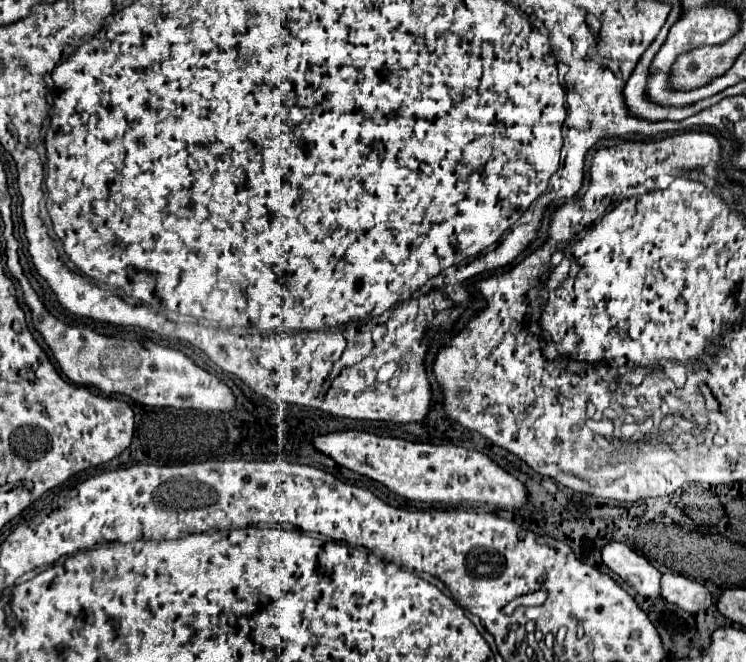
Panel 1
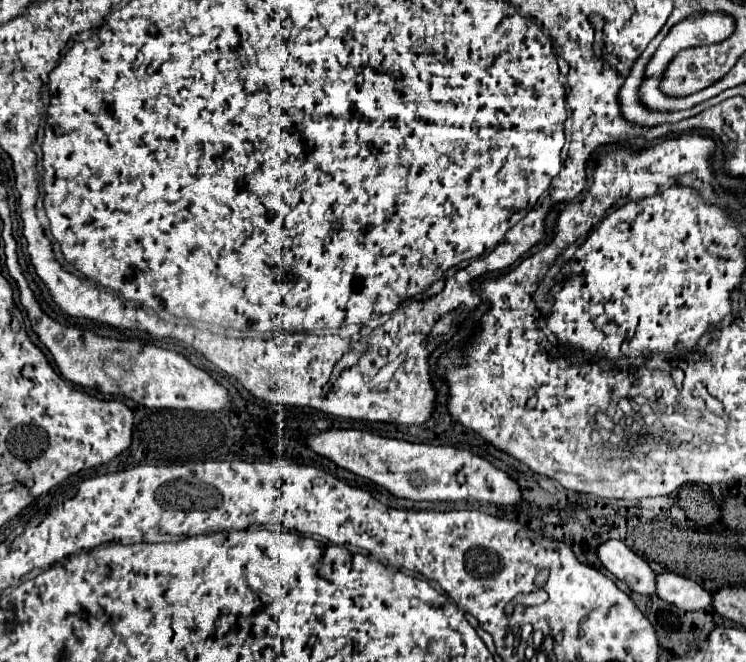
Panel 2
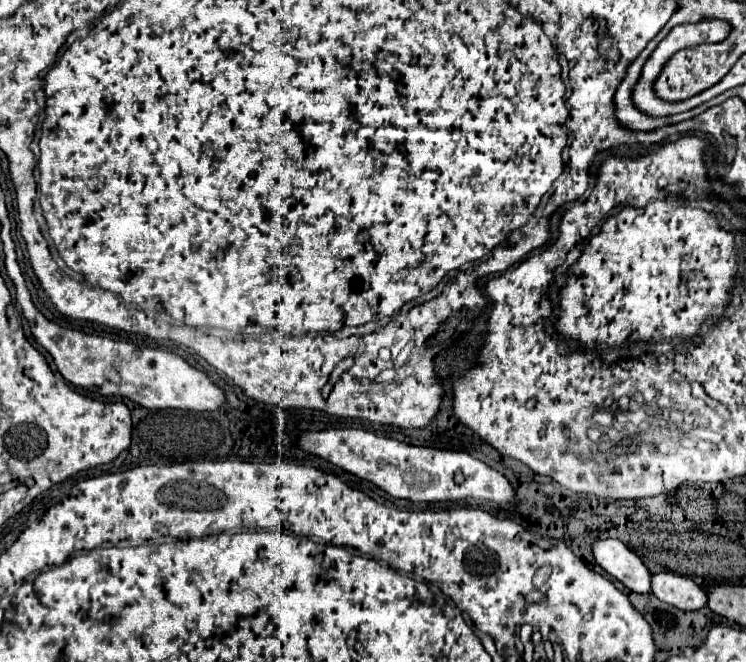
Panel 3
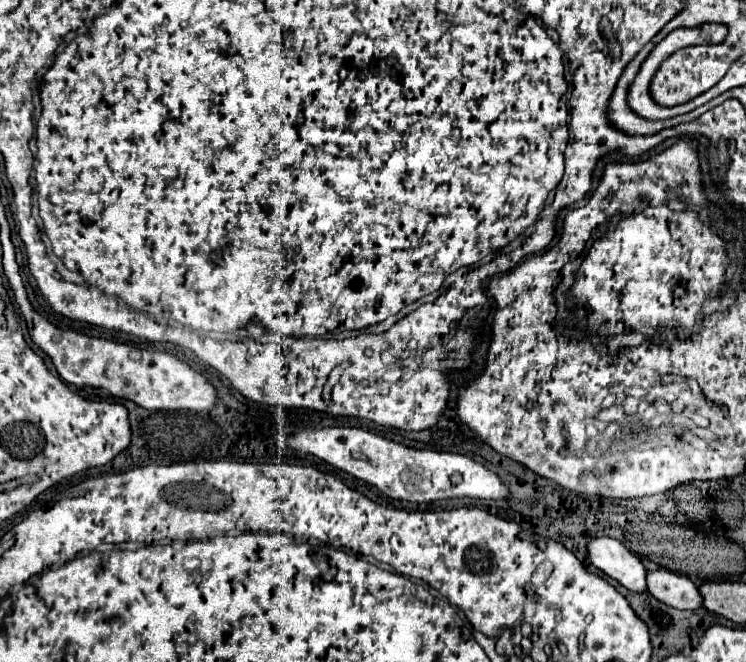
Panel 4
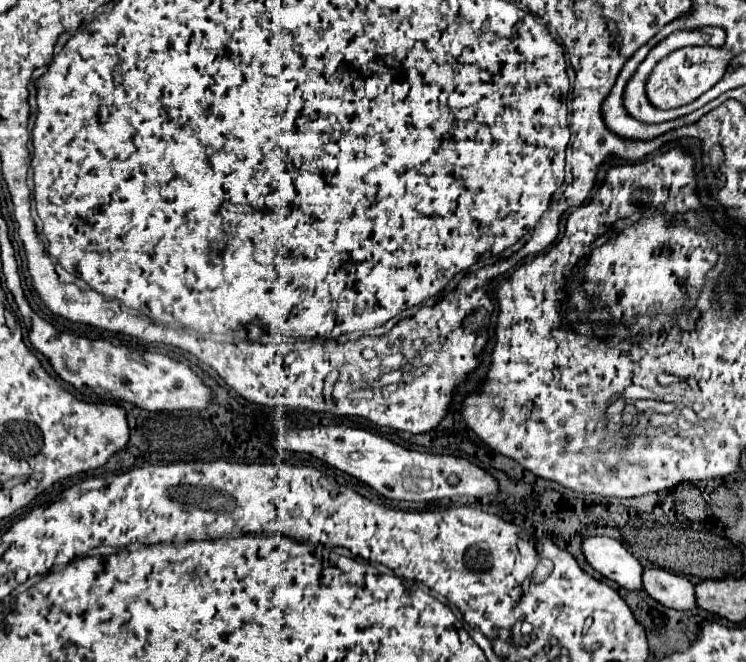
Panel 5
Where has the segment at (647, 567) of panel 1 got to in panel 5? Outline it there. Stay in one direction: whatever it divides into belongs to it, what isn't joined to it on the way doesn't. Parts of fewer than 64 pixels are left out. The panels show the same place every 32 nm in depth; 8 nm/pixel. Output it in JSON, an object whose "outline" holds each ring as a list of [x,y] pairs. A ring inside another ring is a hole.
{"outline":[[[590,536],[582,540],[582,554],[606,580],[612,580],[626,590],[642,590],[642,566],[618,540]]]}

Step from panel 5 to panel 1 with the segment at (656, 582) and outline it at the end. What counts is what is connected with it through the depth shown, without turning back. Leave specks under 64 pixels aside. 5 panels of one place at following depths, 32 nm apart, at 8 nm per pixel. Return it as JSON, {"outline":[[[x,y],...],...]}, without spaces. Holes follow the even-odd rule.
{"outline":[[[662,574],[662,600],[676,604],[686,612],[702,612],[714,606],[712,594],[700,582],[694,582],[680,574]]]}

